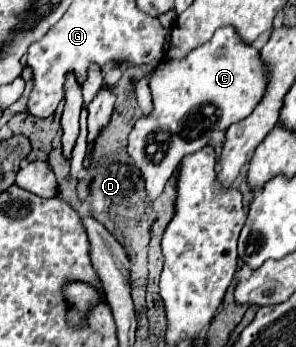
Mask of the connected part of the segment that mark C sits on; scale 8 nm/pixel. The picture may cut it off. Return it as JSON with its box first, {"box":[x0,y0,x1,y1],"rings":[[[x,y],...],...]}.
{"box":[127,26,269,200],"rings":[[[233,26],[219,28],[209,42],[193,48],[181,60],[163,60],[149,78],[153,110],[147,118],[137,120],[133,132],[129,134],[129,148],[127,148],[129,156],[135,160],[135,164],[139,166],[139,170],[143,174],[147,198],[149,200],[157,198],[163,192],[173,170],[179,166],[179,162],[187,154],[193,154],[209,144],[209,134],[215,126],[215,118],[217,118],[217,130],[227,130],[231,124],[243,120],[261,102],[261,98],[265,96],[263,92],[267,90],[267,84],[269,84],[269,66],[261,60],[261,54],[257,48],[253,48],[251,44],[247,44],[239,38],[239,34],[235,32]]]}

